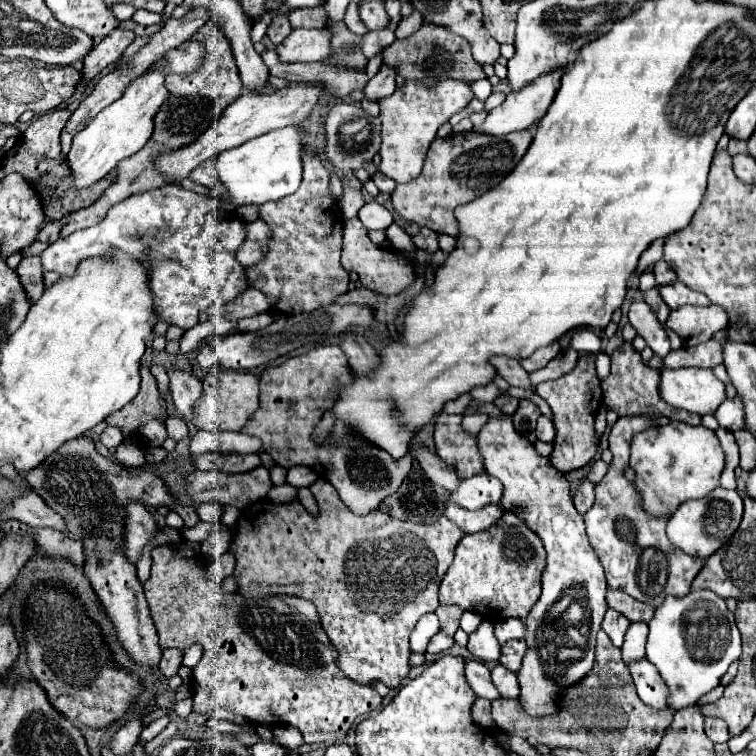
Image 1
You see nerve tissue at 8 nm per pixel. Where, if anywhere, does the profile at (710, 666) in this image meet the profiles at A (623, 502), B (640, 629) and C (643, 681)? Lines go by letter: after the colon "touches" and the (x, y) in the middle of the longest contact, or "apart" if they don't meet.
A: touches (673, 595)
B: touches (646, 639)
C: touches (663, 681)

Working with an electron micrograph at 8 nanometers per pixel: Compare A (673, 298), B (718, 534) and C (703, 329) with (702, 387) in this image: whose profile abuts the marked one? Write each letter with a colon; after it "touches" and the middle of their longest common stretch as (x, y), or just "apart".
A: apart
B: apart
C: apart

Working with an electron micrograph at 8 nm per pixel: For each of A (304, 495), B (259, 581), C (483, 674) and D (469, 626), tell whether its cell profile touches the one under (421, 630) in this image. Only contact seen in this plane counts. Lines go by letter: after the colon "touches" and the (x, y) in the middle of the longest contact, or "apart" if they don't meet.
A: apart
B: touches (413, 629)
C: apart
D: apart

